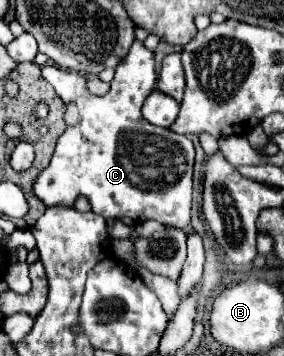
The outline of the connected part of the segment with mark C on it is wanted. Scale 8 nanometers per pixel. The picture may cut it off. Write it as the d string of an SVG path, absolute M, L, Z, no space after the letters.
M135 40L129 54L115 68L115 78L111 82L111 90L105 96L91 96L85 90L85 80L81 74L59 70L55 66L41 68L43 78L55 88L57 96L65 104L75 102L81 110L81 120L75 126L69 126L63 136L57 140L55 154L51 164L37 176L35 194L45 202L45 206L69 204L73 206L79 194L87 196L93 212L101 214L105 220L131 218L133 222L157 220L163 226L187 228L191 224L191 200L193 200L193 164L195 164L195 148L187 136L175 134L167 128L159 128L149 124L141 116L141 102L155 88L155 54L143 46L141 40Z

